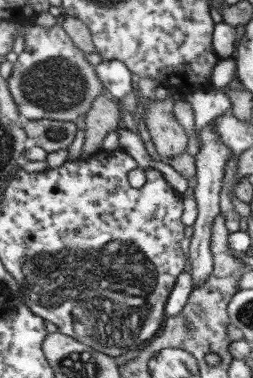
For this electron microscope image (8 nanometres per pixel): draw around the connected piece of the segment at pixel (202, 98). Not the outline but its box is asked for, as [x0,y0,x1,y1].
[184,92,230,145]

